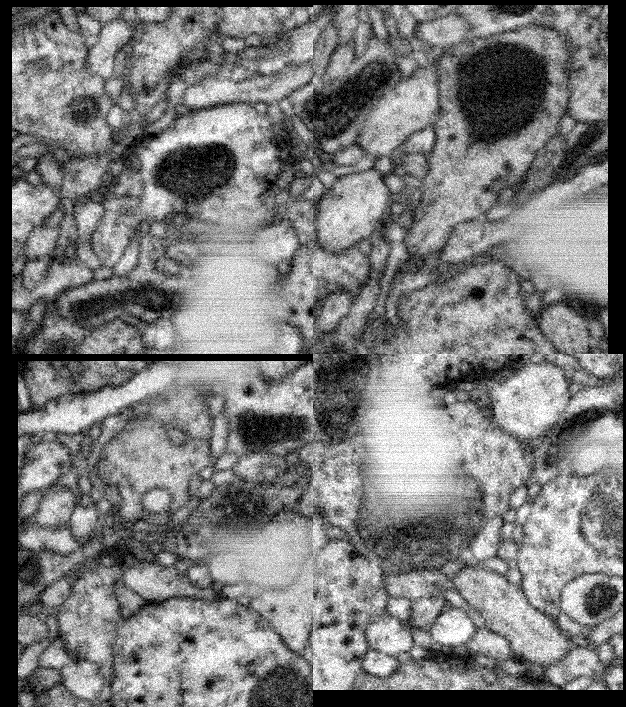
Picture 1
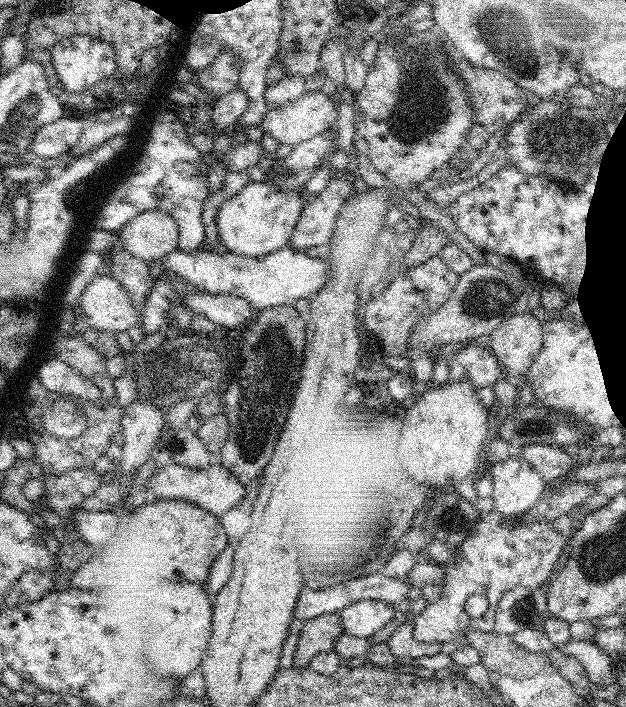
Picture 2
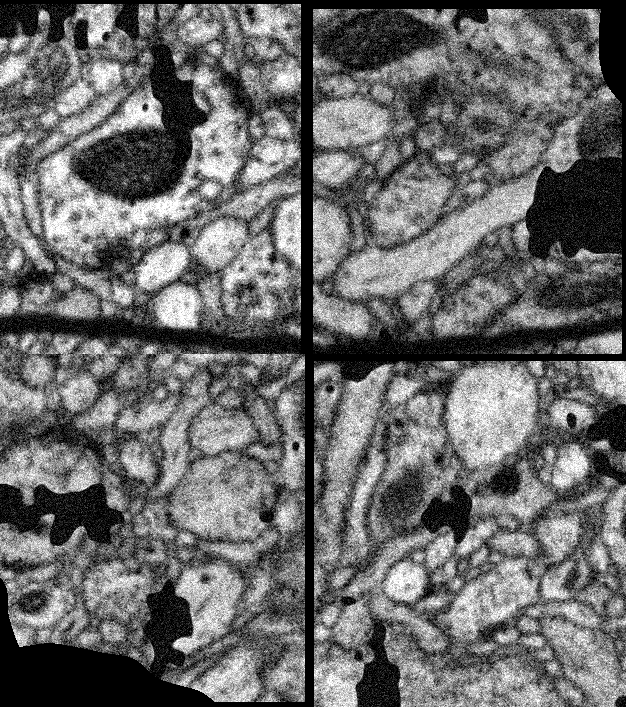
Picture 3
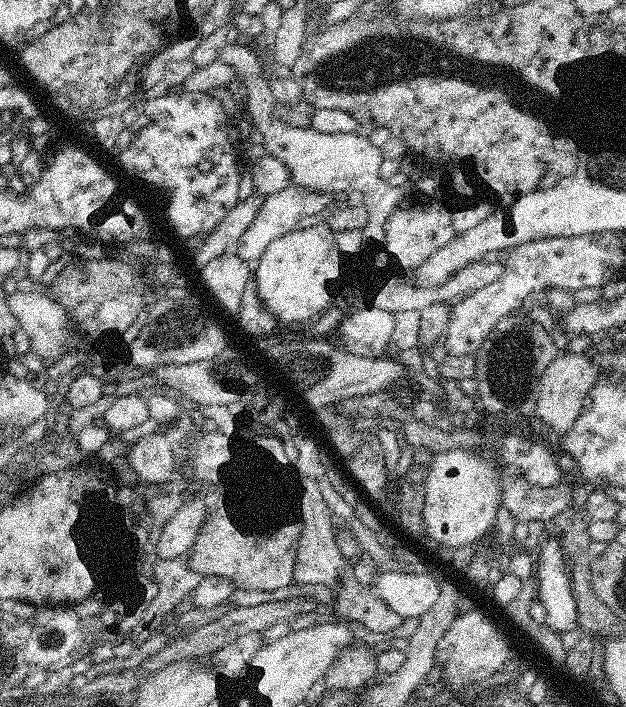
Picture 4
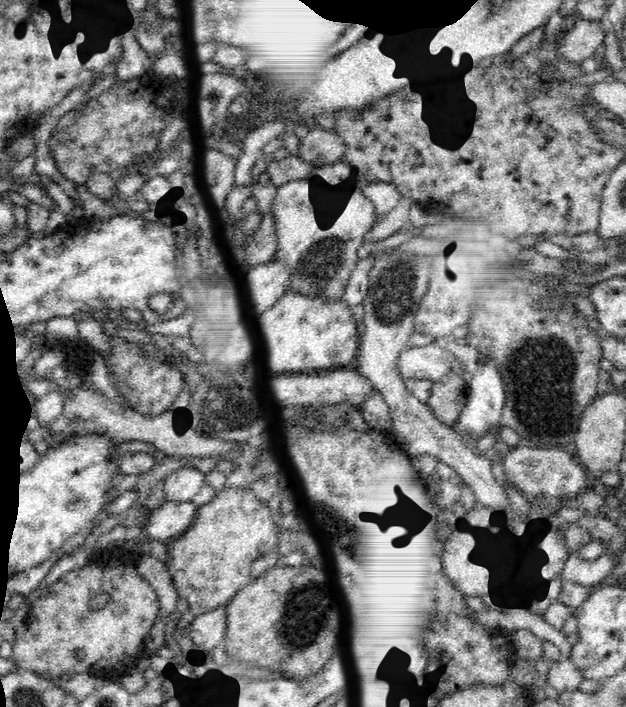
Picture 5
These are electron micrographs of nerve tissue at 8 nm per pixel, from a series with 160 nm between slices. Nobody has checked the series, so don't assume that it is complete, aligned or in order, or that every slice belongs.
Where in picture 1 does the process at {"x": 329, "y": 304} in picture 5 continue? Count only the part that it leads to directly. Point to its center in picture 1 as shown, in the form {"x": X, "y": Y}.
{"x": 350, "y": 212}

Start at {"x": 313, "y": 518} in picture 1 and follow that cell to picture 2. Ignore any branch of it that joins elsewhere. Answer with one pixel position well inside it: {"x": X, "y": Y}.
{"x": 179, "y": 616}

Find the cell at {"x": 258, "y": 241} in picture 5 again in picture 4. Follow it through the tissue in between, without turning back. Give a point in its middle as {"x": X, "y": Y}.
{"x": 270, "y": 176}

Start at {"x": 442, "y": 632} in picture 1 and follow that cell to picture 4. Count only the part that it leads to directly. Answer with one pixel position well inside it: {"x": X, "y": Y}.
{"x": 413, "y": 596}

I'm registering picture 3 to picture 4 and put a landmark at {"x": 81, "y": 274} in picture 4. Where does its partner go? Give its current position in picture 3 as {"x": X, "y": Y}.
{"x": 41, "y": 298}

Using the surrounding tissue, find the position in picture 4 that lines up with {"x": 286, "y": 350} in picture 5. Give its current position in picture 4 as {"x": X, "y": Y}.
{"x": 263, "y": 308}

